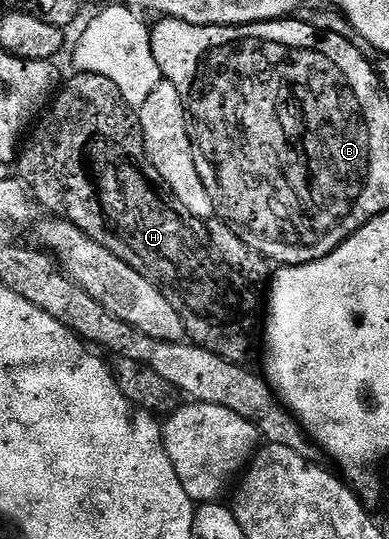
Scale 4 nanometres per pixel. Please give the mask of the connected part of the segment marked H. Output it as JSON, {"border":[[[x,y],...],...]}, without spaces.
{"border":[[[82,71],[73,74],[73,76],[68,84],[65,82],[57,90],[50,106],[39,116],[38,122],[31,128],[26,142],[19,152],[18,168],[20,167],[20,172],[18,172],[18,175],[26,184],[31,198],[39,206],[41,203],[46,210],[53,211],[51,213],[53,216],[68,220],[78,229],[82,229],[82,233],[89,235],[98,245],[110,249],[110,253],[114,253],[114,257],[126,261],[126,265],[130,265],[130,269],[142,273],[142,277],[146,277],[146,281],[153,283],[164,294],[166,301],[170,301],[170,305],[174,305],[174,309],[178,309],[178,315],[182,317],[184,334],[197,347],[206,349],[231,363],[247,364],[249,362],[247,360],[248,354],[252,351],[252,342],[256,339],[256,314],[259,311],[261,314],[262,311],[261,296],[259,299],[248,288],[251,287],[249,280],[245,279],[243,275],[234,273],[234,269],[227,267],[224,260],[218,257],[217,252],[210,246],[210,231],[205,220],[194,217],[190,213],[190,209],[186,209],[186,205],[182,205],[182,201],[178,201],[178,197],[174,197],[171,189],[162,182],[158,169],[154,169],[154,165],[148,160],[148,154],[144,148],[144,135],[140,132],[140,121],[137,112],[129,107],[127,101],[122,97],[122,93],[118,93],[118,85],[114,85],[114,81],[110,81],[110,77],[102,77],[98,73]]]}

